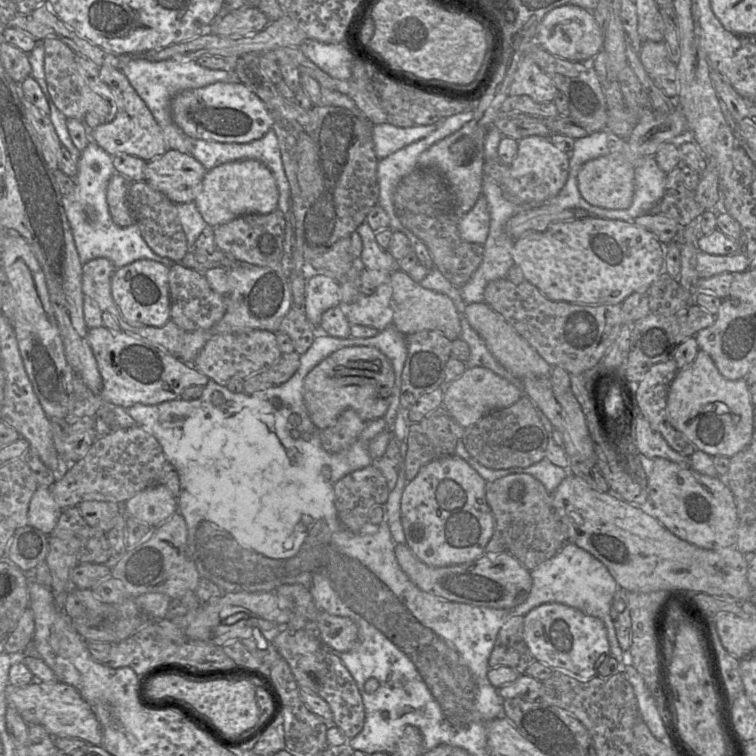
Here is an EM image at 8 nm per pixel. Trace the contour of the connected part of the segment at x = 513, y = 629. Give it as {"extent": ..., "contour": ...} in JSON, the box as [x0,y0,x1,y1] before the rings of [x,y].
{"extent":[488,616,535,675],"contour":[[[509,616],[501,626],[488,663],[490,668],[506,666],[519,675],[526,675],[528,666],[535,661],[523,635],[524,617]]]}

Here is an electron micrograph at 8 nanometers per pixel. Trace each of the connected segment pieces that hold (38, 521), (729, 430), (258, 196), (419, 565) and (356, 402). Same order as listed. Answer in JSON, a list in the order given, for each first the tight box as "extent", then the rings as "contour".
[{"extent":[28,486,62,535],"contour":[[[39,486],[29,504],[28,525],[49,535],[57,525],[62,510],[49,488]]]},{"extent":[666,351,753,457],"contour":[[[699,351],[694,361],[679,369],[667,395],[666,414],[671,425],[695,446],[710,456],[732,457],[751,441],[753,409],[749,384],[744,379],[728,380],[715,366],[712,358]]]},{"extent":[193,159,279,227],"contour":[[[240,159],[208,170],[193,201],[205,222],[216,227],[247,214],[268,214],[278,208],[279,192],[272,171],[256,159]]]},{"extent":[394,544,532,610],"contour":[[[396,544],[394,551],[400,568],[420,590],[448,601],[512,610],[526,600],[532,587],[530,571],[505,553],[484,554],[470,562],[435,568],[416,558],[406,544]]]},{"extent":[303,346,400,430],"contour":[[[347,346],[335,351],[316,365],[303,383],[305,406],[319,430],[332,426],[345,410],[355,411],[363,421],[383,418],[399,391],[400,380],[396,379],[389,359],[368,346]]]}]

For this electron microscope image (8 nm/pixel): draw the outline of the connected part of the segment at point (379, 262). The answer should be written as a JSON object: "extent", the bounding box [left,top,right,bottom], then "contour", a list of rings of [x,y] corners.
{"extent":[356,221,400,276],"contour":[[[366,221],[362,222],[356,231],[362,239],[363,246],[359,260],[365,269],[389,276],[400,270],[398,261],[392,257],[388,250],[382,249],[378,245],[375,232]]]}

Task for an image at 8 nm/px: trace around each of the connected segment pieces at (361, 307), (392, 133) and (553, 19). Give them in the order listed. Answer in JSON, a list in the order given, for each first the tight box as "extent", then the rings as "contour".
[{"extent":[338,283,393,331],"contour":[[[382,283],[373,294],[360,294],[355,301],[340,302],[338,307],[351,325],[368,326],[383,331],[392,324],[393,320],[391,295],[390,283]]]},{"extent":[372,122,436,160],"contour":[[[387,122],[375,124],[372,126],[372,135],[376,156],[379,160],[386,158],[401,148],[427,137],[436,128],[436,124],[414,125],[407,128]]]},{"extent":[534,4,603,61],"contour":[[[566,4],[547,13],[537,26],[534,42],[550,54],[570,61],[591,61],[603,46],[603,31],[594,13],[576,5]]]}]

